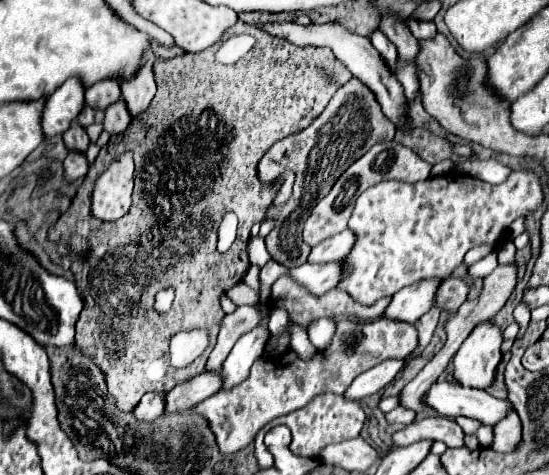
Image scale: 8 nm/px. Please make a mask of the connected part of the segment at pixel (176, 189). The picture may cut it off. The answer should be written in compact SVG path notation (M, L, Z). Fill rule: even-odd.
M237 22L233 28L229 28L229 36L237 34L251 34L255 38L255 46L235 64L219 64L215 60L221 42L201 52L155 62L153 70L157 80L157 94L149 112L143 112L137 120L131 120L131 126L121 136L111 136L109 144L101 148L95 164L89 166L89 172L79 186L69 210L49 230L49 238L57 240L59 246L69 244L71 250L77 252L87 250L83 260L71 262L75 286L79 288L79 294L85 302L77 320L75 348L101 368L109 394L115 398L115 406L121 412L131 412L143 394L157 392L165 396L177 384L187 382L205 370L205 360L213 350L219 322L225 316L219 306L219 294L235 286L249 268L247 240L251 226L255 222L263 222L265 210L277 194L275 184L267 190L261 186L257 178L257 162L277 140L307 128L325 110L335 90L351 78L351 72L333 56L331 48L295 46L285 38L271 36L245 22ZM123 152L133 152L135 158L133 204L129 212L119 220L103 222L91 214L93 186L101 172L105 172L107 166ZM225 210L233 210L237 214L239 230L233 246L221 254L217 252L217 228ZM165 286L175 288L175 302L169 314L157 318L151 304L155 292ZM197 328L209 332L209 346L189 366L171 368L171 336L179 330Z

